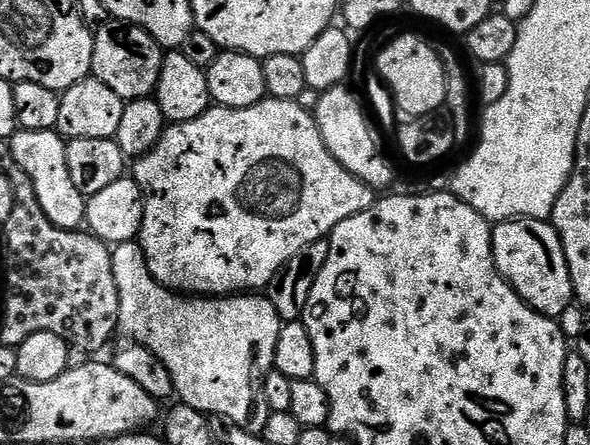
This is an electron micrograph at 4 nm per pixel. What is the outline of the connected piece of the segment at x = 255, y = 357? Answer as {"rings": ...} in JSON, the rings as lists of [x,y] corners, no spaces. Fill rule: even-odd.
{"rings":[[[136,241],[115,244],[112,247],[112,264],[114,265],[114,285],[118,285],[118,297],[120,298],[119,334],[121,336],[124,334],[128,338],[125,340],[131,341],[135,346],[150,349],[150,353],[154,353],[154,357],[158,357],[158,361],[162,361],[162,365],[166,365],[166,369],[176,386],[176,395],[183,406],[198,409],[209,417],[217,415],[220,419],[229,419],[232,423],[240,423],[236,425],[248,425],[244,423],[250,422],[252,414],[256,411],[256,399],[258,403],[258,396],[261,394],[264,379],[276,365],[274,349],[278,349],[278,333],[282,326],[282,320],[278,317],[272,302],[260,293],[241,293],[231,297],[185,297],[175,291],[169,291],[150,273],[148,262],[144,259],[144,250]]]}

